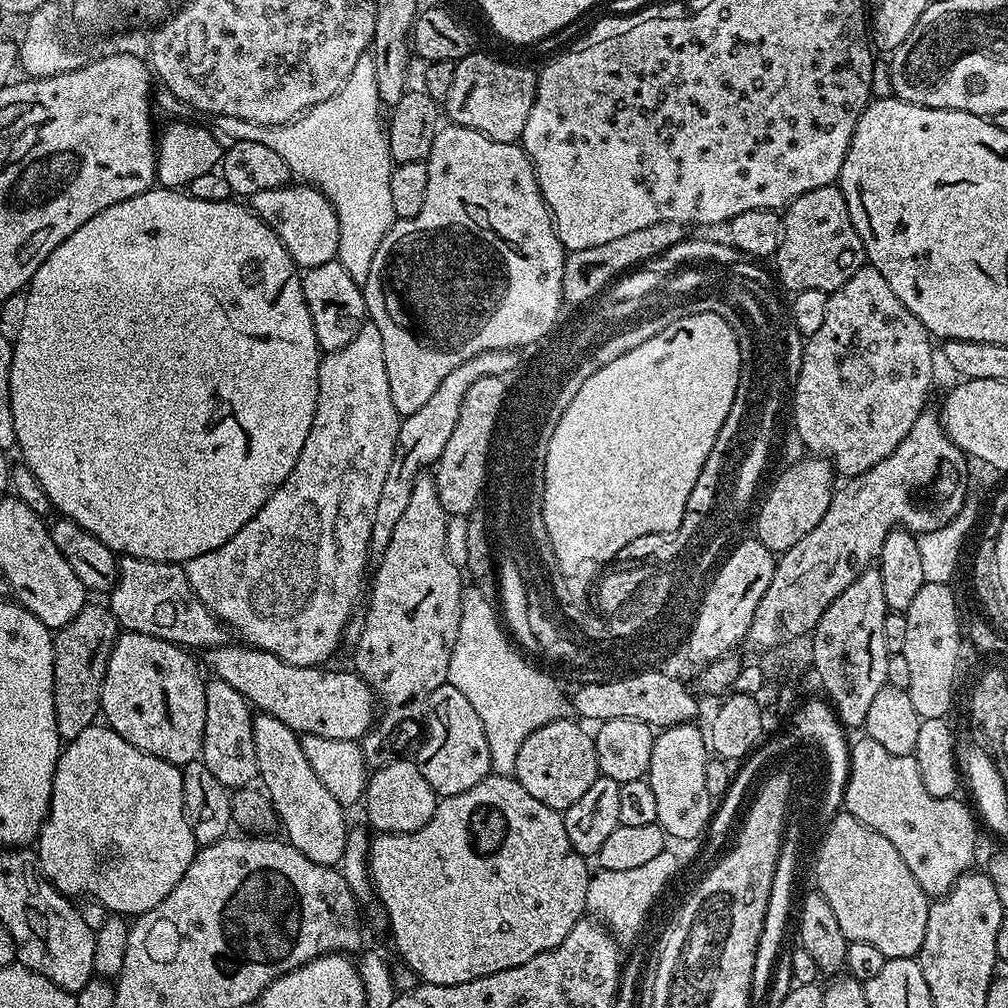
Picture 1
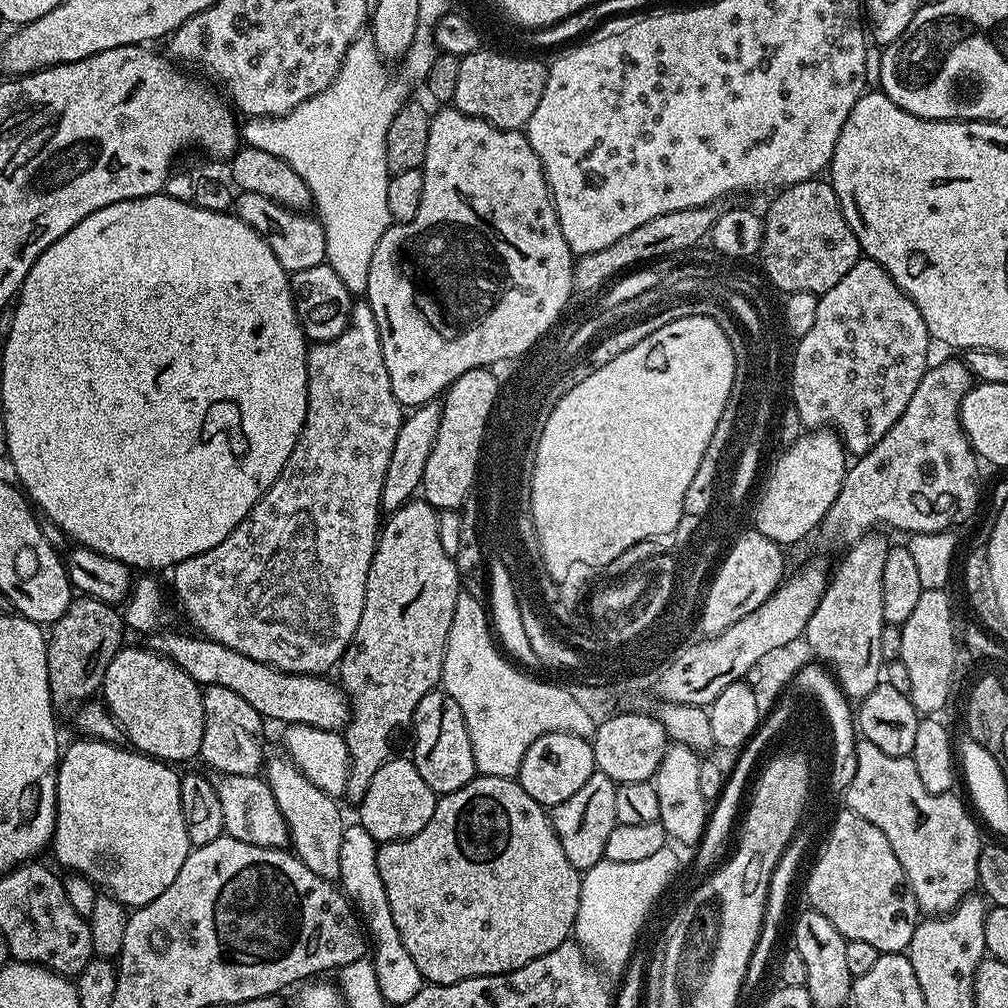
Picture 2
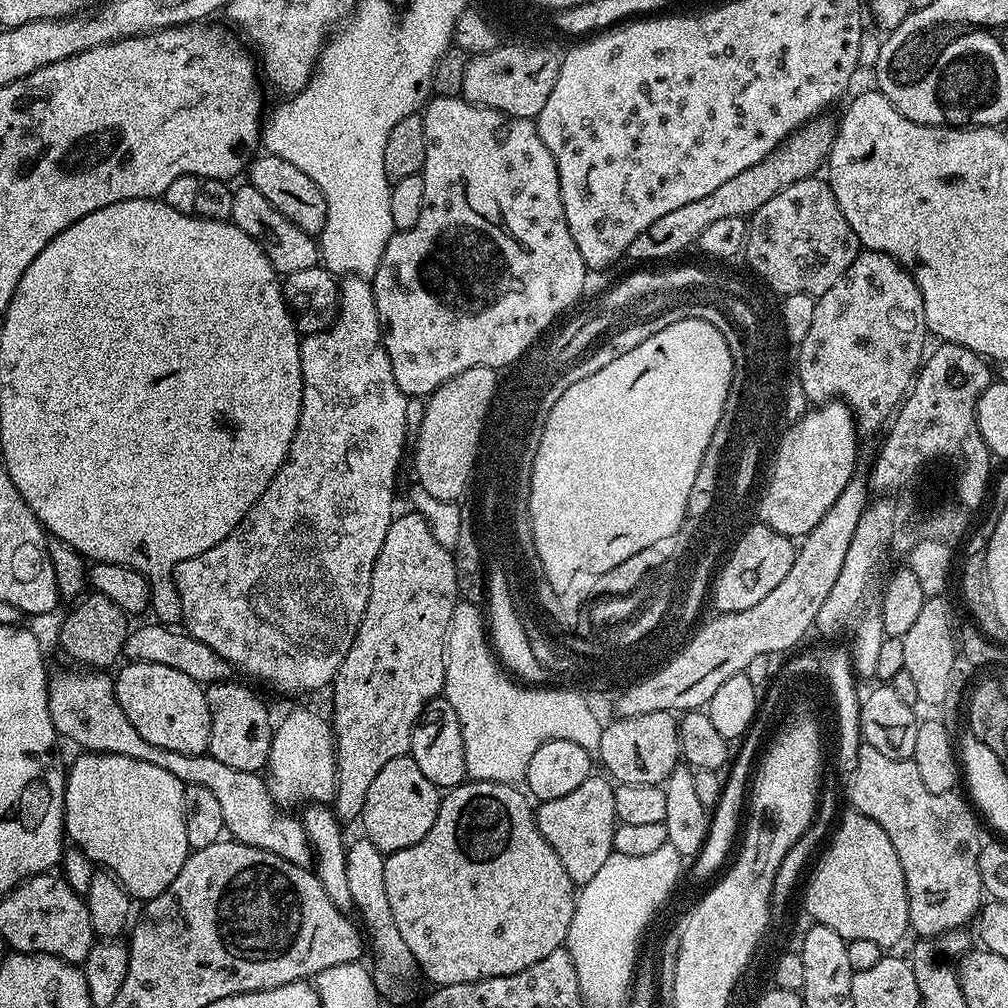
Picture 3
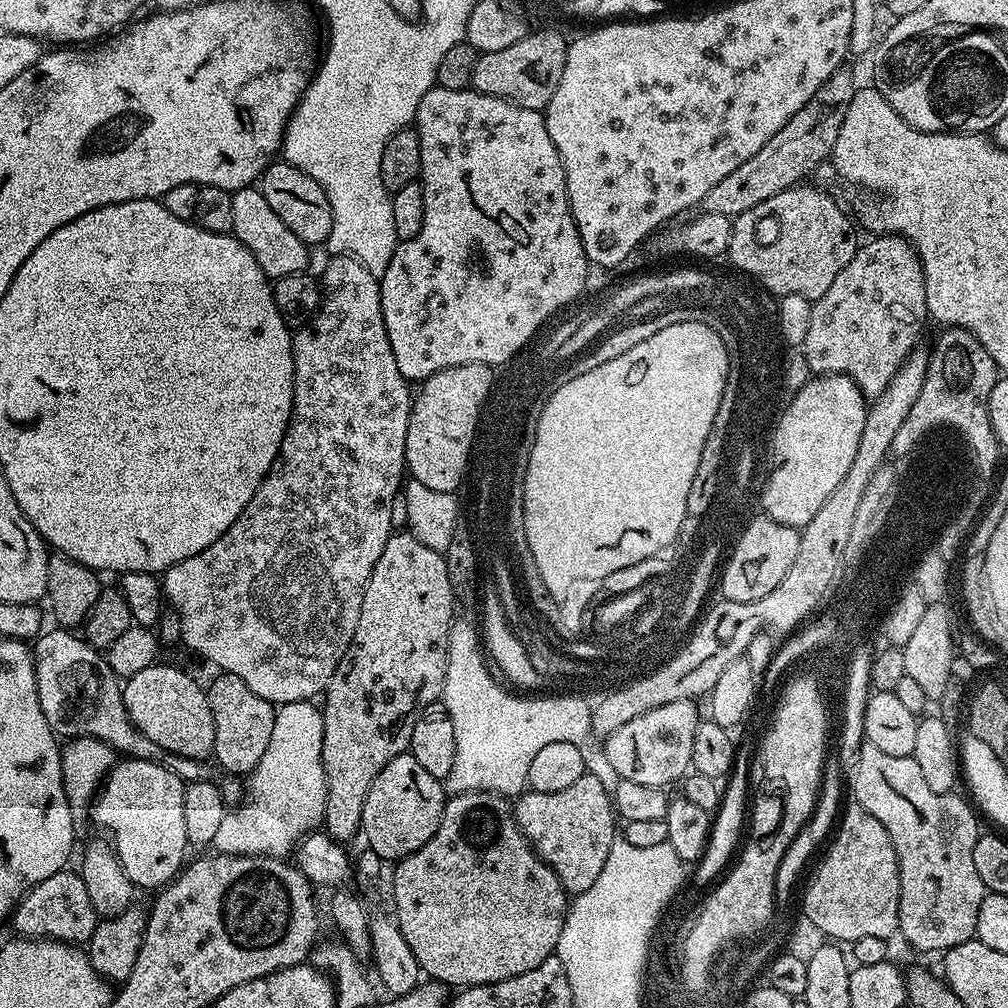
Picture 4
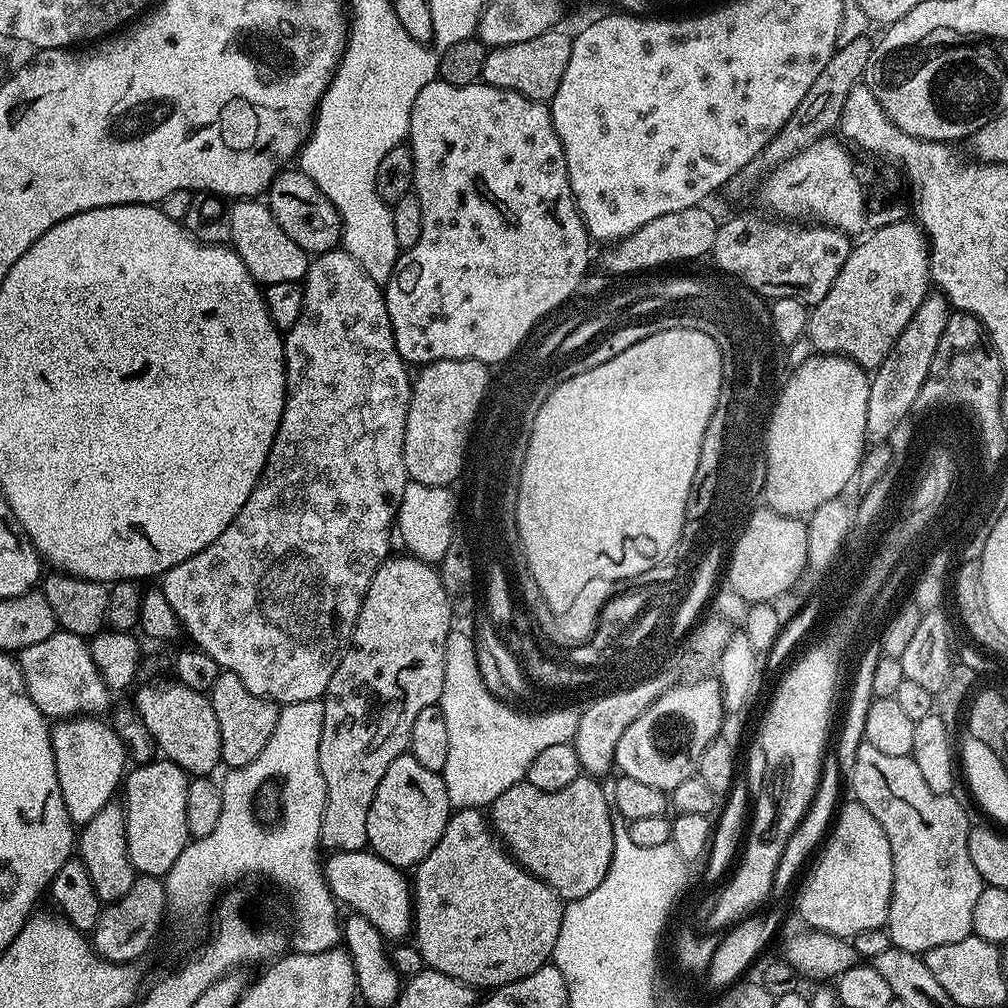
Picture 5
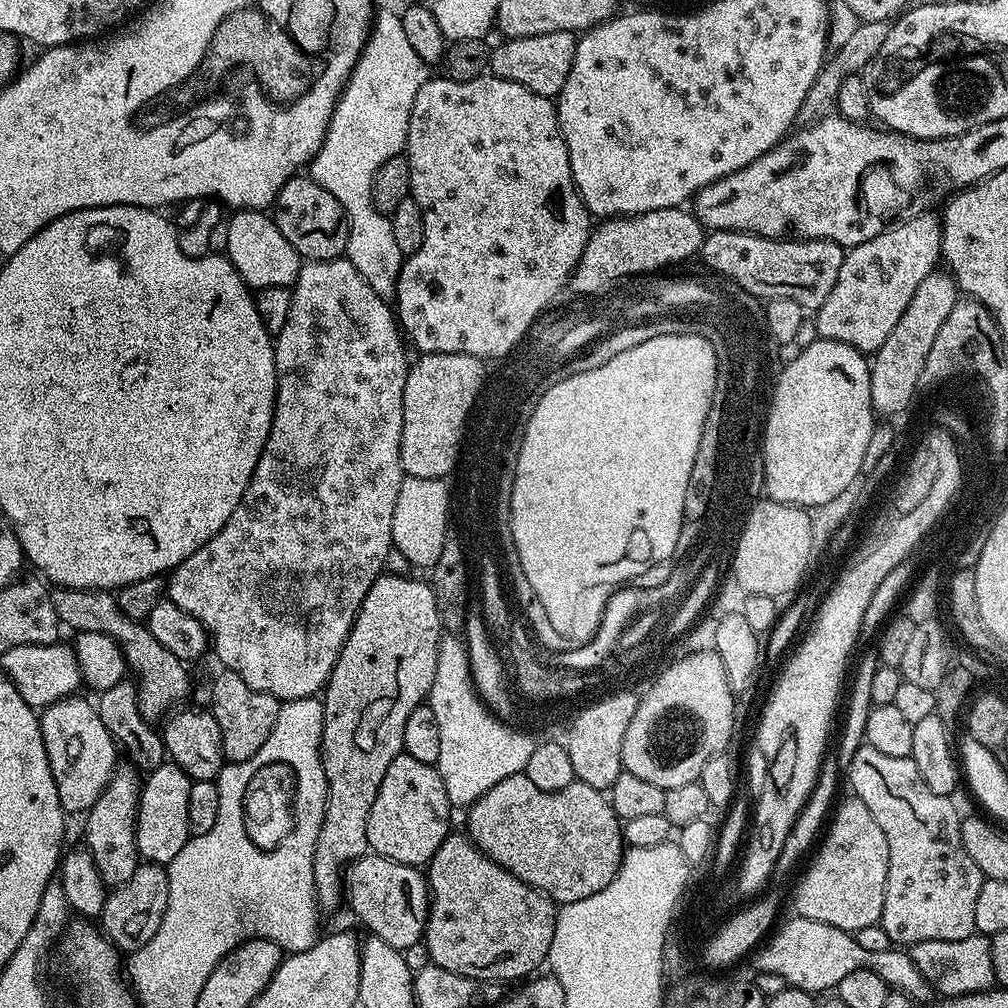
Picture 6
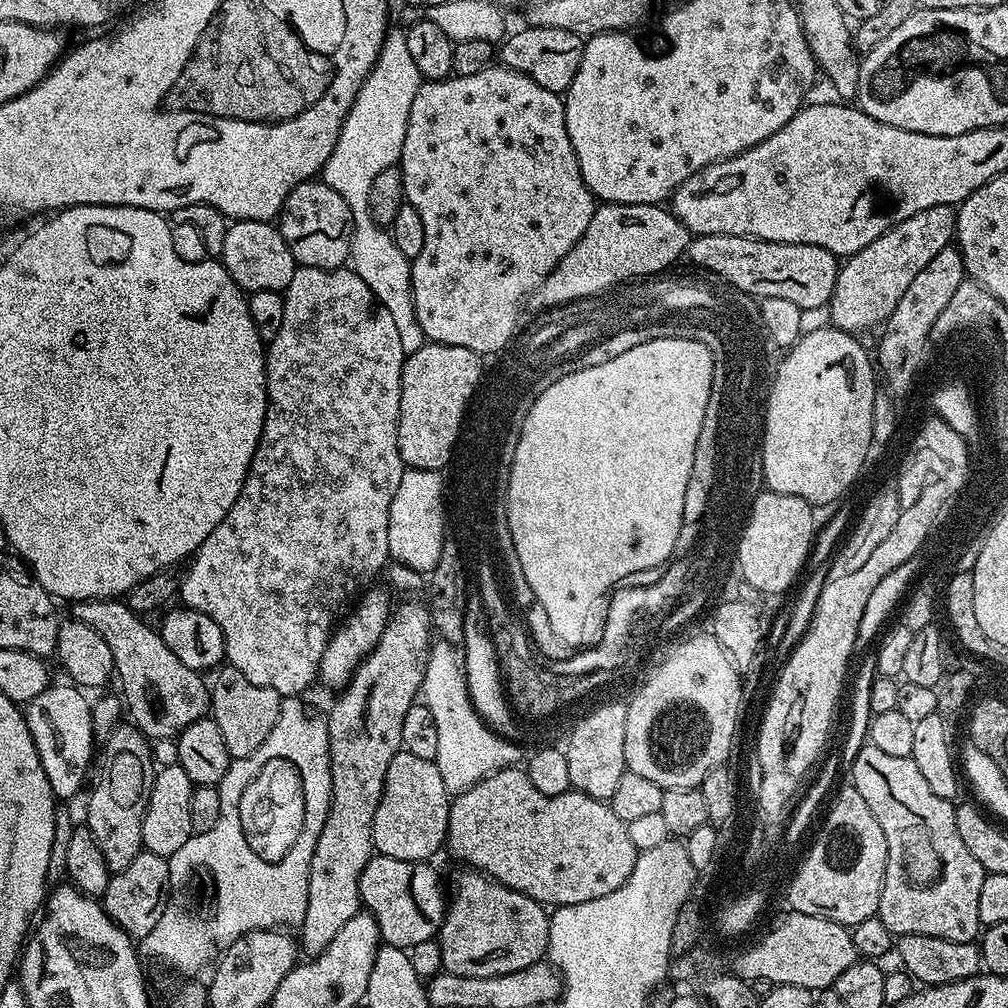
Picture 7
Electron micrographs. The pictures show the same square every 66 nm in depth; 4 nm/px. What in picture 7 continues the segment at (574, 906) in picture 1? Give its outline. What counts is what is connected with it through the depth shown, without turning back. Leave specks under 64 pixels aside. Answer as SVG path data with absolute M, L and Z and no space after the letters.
M460 871L464 872L456 876L456 897L447 901L438 933L443 971L466 978L494 978L498 974L514 974L514 970L526 970L526 966L541 963L548 950L549 909L534 898L490 879L483 872Z

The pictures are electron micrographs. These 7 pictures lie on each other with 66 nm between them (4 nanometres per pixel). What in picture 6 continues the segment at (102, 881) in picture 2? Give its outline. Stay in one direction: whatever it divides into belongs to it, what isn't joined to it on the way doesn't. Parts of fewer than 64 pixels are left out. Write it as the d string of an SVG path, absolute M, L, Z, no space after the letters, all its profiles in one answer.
M160 762L143 781L140 805L136 815L136 850L149 864L168 865L190 839L186 822L186 802L190 798L192 780L178 765Z

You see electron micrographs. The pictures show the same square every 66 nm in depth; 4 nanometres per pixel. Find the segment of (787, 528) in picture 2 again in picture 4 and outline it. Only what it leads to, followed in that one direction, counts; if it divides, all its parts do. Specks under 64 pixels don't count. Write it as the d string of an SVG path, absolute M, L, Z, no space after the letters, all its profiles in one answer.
M820 374L809 379L795 392L780 412L771 433L772 460L776 465L768 481L763 481L759 493L759 507L770 520L799 530L808 525L814 514L818 514L818 506L822 506L830 494L834 494L834 486L846 478L846 470L850 470L850 462L854 462L854 450L858 450L858 438L862 434L867 413L866 397L849 376Z

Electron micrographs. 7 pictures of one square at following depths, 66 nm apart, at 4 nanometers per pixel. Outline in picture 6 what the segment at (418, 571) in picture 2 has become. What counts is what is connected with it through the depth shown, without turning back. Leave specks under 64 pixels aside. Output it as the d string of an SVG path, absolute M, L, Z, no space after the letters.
M382 574L370 586L366 598L360 607L360 613L352 624L350 634L340 651L340 657L336 660L334 670L330 674L328 683L322 692L324 702L324 729L320 739L320 761L326 774L328 783L328 801L324 807L324 821L318 830L318 842L314 846L314 886L316 887L316 902L321 909L336 908L342 904L344 896L344 870L349 864L353 864L357 858L369 851L368 839L366 838L366 818L370 818L370 806L374 806L374 798L378 798L378 786L382 786L382 777L395 756L401 755L404 750L402 742L402 730L406 730L406 718L410 718L410 710L425 703L428 698L430 686L434 686L434 670L438 666L438 646L442 635L442 617L438 614L438 602L427 579L415 580L412 576L388 576Z

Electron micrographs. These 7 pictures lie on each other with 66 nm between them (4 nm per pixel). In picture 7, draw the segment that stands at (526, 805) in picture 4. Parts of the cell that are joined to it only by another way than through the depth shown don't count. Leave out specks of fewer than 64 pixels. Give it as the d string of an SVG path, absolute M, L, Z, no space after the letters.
M520 766L503 768L494 774L490 774L484 780L479 780L474 786L470 786L466 791L459 793L449 803L446 848L447 851L452 851L464 863L461 865L477 872L483 872L484 875L500 884L504 884L510 890L518 890L545 906L581 904L582 902L590 902L594 898L606 898L606 894L614 894L614 890L618 890L618 886L626 883L630 878L630 874L636 871L636 858L638 855L634 842L630 842L627 824L624 823L622 818L618 818L618 814L614 814L611 803L595 800L587 796L585 792L575 790L554 794L553 796L541 794L540 791L534 790L534 782L530 782L527 771Z

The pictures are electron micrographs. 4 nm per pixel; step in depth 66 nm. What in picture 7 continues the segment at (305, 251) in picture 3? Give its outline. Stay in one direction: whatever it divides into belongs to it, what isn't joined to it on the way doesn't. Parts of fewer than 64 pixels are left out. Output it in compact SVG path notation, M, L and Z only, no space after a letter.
M237 220L229 223L226 242L222 242L222 254L219 259L230 278L234 278L234 282L238 282L238 286L244 289L245 293L258 290L283 292L290 286L290 278L294 278L298 267L279 227L267 220Z

